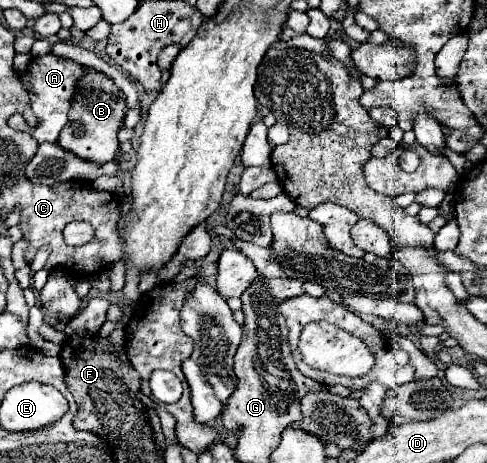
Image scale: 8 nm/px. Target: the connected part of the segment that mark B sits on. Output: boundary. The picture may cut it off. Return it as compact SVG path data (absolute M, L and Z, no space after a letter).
M88 68L86 74L80 78L72 106L70 116L76 120L70 120L64 130L60 132L60 146L84 160L92 160L96 164L104 164L114 160L114 154L118 150L118 130L124 126L126 116L126 96L122 90L114 84L114 80L102 72L96 72L94 68Z

